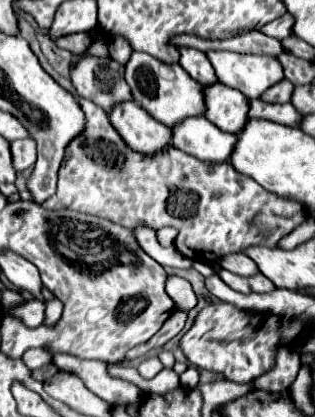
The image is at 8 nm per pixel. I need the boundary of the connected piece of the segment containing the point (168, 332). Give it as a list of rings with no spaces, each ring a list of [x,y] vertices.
[[[177,310],[175,314],[171,314],[171,316],[167,318],[167,322],[161,326],[161,330],[159,330],[151,340],[147,340],[145,344],[139,344],[139,346],[135,346],[133,350],[129,350],[127,360],[145,356],[145,354],[149,354],[149,352],[161,348],[163,344],[167,344],[173,336],[177,336],[177,334],[183,330],[185,320],[187,320],[187,316],[185,316],[185,312],[181,312],[181,310]]]

